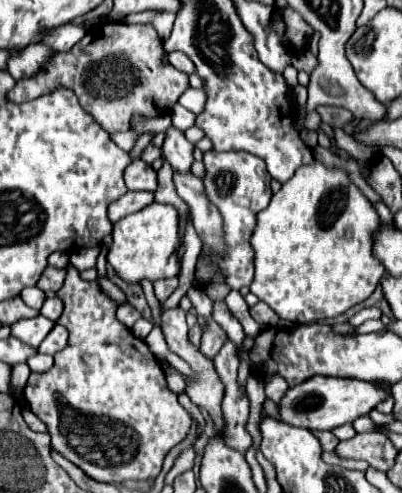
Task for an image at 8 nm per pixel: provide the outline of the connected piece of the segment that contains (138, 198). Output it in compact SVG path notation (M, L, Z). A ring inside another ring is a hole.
M129 191L123 197L119 197L119 201L111 203L109 207L109 219L111 223L117 223L119 219L123 219L125 215L131 215L143 207L147 207L149 203L153 203L153 193L145 193L145 191Z

